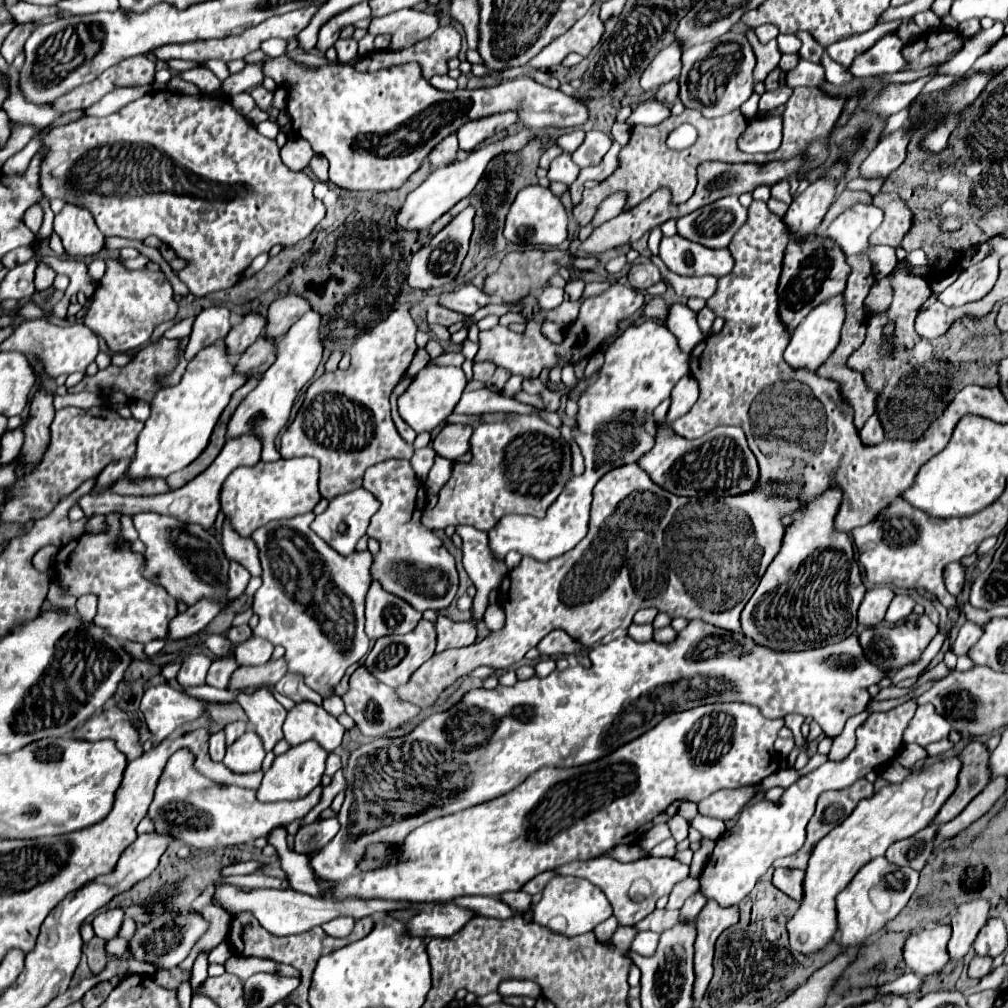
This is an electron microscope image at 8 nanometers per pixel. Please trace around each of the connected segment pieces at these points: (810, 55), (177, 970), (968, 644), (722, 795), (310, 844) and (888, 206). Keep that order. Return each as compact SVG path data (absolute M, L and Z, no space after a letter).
M799 31L797 37L802 42L800 57L812 63L820 64L821 55L825 49L806 31Z
M173 967L167 971L157 971L153 975L153 981L165 989L179 989L183 981L191 981L191 975L187 975L187 971L181 967Z
M965 621L963 627L959 629L957 639L951 643L951 649L957 655L965 655L979 641L979 637L983 635L983 627L985 625L979 625L979 623L973 623L973 621Z
M761 783L738 789L721 789L713 793L711 797L700 801L698 811L700 814L723 821L732 819L757 794L760 785Z
M337 817L319 818L315 823L301 827L295 835L295 851L297 853L313 853L325 847L339 831Z
M877 193L875 195L875 205L879 205L885 211L885 221L881 227L871 235L872 245L889 245L894 248L901 245L905 233L911 227L911 213L901 199L893 193Z

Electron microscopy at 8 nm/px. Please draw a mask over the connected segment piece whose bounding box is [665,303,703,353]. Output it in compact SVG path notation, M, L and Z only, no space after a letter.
M673 303L669 307L669 315L665 325L679 337L679 343L685 353L691 353L693 347L703 339L699 325L697 325L697 313L691 311L683 303Z

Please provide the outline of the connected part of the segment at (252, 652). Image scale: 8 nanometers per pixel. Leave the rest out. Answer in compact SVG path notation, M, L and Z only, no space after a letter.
M251 637L234 650L239 665L261 665L270 660L274 647L269 641Z

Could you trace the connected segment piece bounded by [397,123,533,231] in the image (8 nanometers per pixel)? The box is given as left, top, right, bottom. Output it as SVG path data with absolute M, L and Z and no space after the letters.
M517 123L517 131L511 133L509 137L505 137L503 141L497 141L497 143L491 143L491 145L485 145L485 147L477 147L477 151L471 151L471 155L465 161L453 161L449 167L441 167L441 171L433 171L415 191L411 191L407 195L403 207L397 213L397 227L405 229L405 231L425 231L425 229L429 229L433 225L433 221L437 221L457 201L461 201L463 197L467 197L473 191L473 187L481 179L487 163L493 159L493 155L497 155L501 151L521 151L523 145L531 137L533 137L531 129Z

